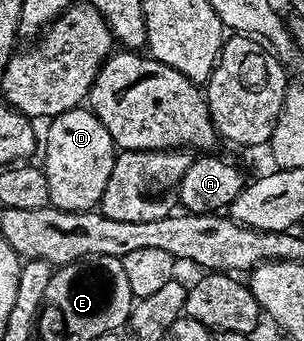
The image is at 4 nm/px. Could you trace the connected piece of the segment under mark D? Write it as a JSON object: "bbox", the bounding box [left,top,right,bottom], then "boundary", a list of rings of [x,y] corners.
{"bbox":[41,108,117,210],"boundary":[[[76,108],[50,119],[47,147],[41,169],[49,180],[50,205],[61,210],[95,210],[103,199],[109,172],[117,157],[117,147],[105,124],[87,108]]]}

